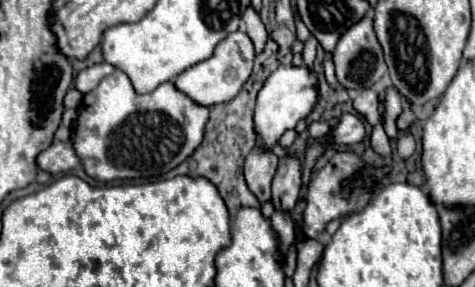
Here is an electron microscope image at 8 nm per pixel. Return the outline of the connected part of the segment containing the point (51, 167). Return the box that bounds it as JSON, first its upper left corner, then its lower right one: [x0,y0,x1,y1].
[36,142,80,174]

